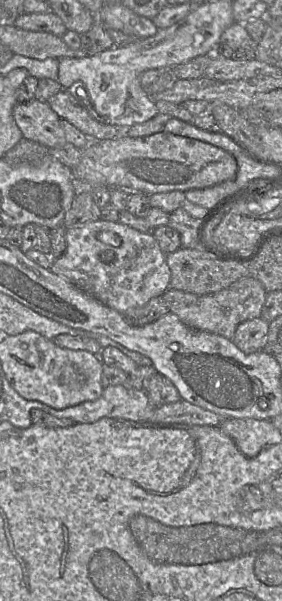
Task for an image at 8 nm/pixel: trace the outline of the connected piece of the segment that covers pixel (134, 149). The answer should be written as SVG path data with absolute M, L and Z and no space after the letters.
M163 131L145 137L121 136L91 141L82 150L82 157L71 172L75 179L92 186L126 186L133 193L153 195L215 186L232 180L237 170L237 162L229 152L197 139Z

